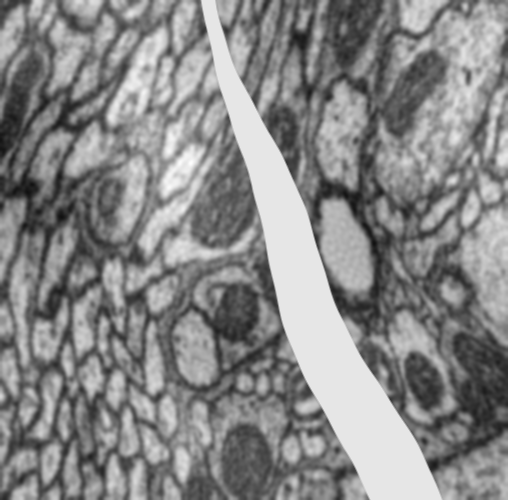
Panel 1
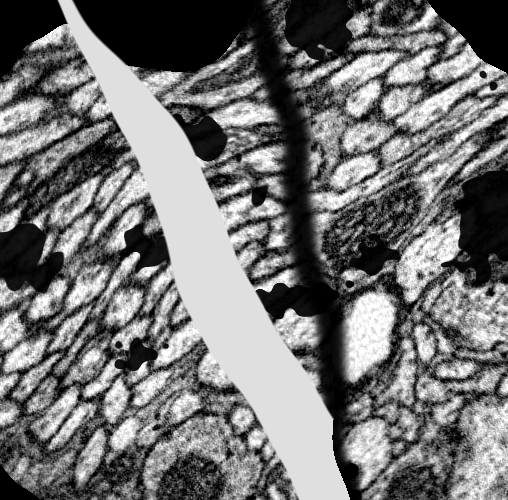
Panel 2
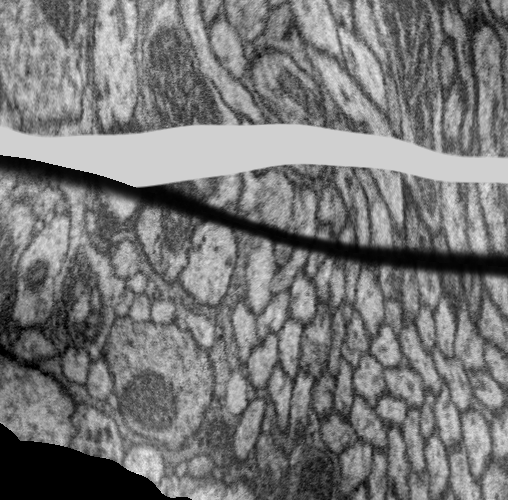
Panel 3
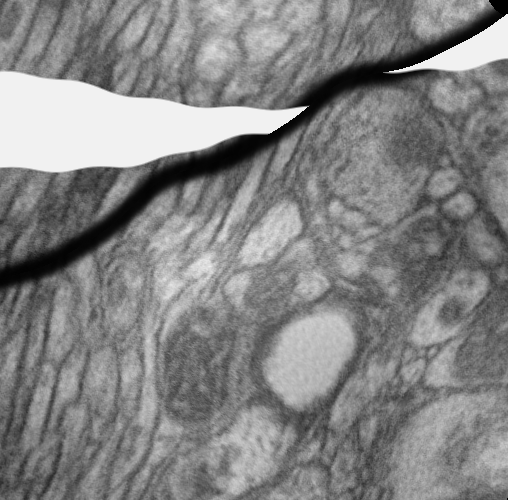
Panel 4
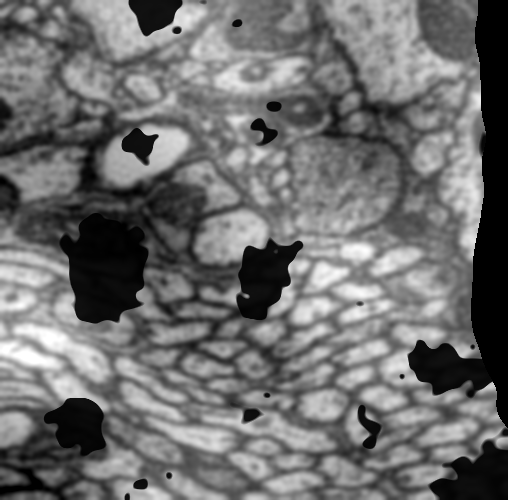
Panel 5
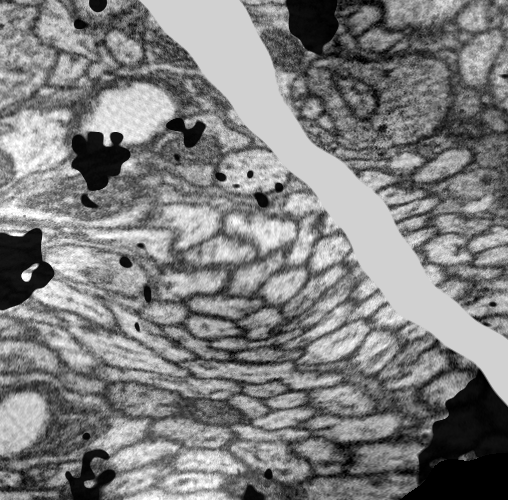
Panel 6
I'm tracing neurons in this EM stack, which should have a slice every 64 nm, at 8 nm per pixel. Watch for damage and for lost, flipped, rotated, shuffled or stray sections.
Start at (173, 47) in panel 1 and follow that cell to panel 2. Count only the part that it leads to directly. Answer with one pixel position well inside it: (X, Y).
(411, 69)

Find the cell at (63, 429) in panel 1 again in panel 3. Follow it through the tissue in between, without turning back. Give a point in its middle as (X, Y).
(356, 345)

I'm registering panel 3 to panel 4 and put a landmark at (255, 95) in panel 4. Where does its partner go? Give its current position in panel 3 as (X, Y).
(340, 331)

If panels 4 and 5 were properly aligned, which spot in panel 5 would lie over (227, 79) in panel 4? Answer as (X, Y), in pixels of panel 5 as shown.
(319, 390)

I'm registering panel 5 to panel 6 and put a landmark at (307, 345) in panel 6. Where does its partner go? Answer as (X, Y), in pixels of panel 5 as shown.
(289, 394)

